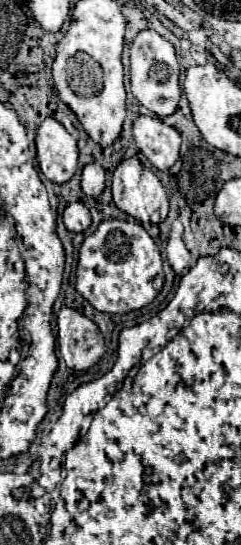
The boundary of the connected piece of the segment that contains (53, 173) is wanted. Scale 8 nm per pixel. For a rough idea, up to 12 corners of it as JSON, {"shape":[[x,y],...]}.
{"shape":[[47,117],[37,129],[37,161],[53,183],[77,169],[77,141]]}

